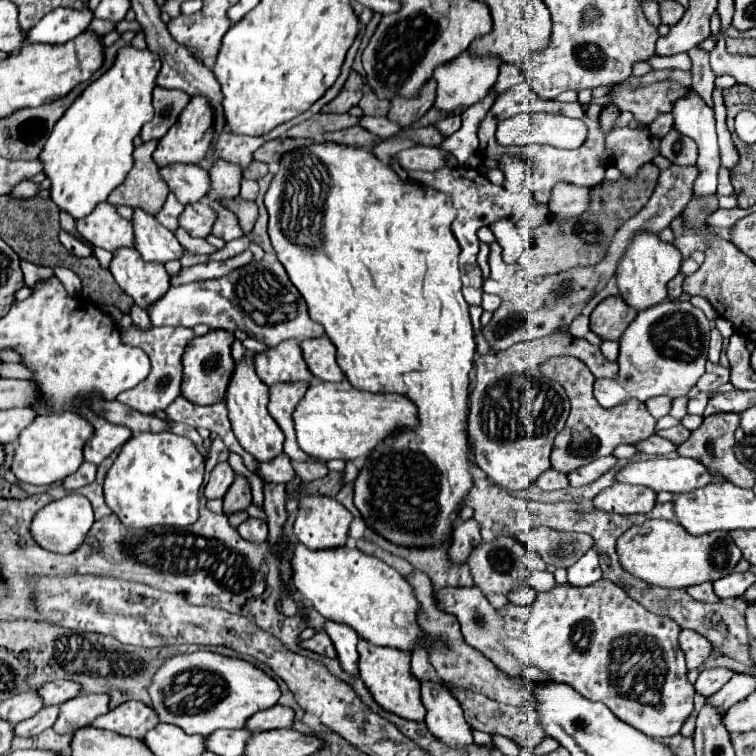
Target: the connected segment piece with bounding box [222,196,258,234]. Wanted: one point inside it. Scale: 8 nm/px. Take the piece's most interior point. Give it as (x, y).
(246, 212)

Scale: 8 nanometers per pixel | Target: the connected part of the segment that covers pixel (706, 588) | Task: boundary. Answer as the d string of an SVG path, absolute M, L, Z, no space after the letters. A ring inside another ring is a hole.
M702 582L688 588L688 594L700 602L720 602L720 598L712 590L712 582Z

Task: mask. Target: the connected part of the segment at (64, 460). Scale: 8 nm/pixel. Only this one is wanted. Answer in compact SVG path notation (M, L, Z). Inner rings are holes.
M74 412L36 416L34 422L26 426L18 438L10 472L18 478L18 482L32 486L48 486L60 482L78 470L78 466L84 462L82 448L88 438L92 438L92 424Z

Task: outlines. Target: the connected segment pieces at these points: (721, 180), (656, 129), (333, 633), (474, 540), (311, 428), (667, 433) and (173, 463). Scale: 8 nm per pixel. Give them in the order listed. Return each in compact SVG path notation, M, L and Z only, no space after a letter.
M720 168L720 174L718 174L718 194L720 196L728 196L728 194L734 194L734 188L730 184L730 174L726 168Z
M662 114L658 116L652 124L650 124L650 132L656 136L656 138L664 138L672 128L672 114Z
M326 622L324 630L332 638L332 644L340 660L340 668L350 676L358 676L358 650L356 650L358 636L354 634L354 630L348 628L346 624L336 622Z
M466 520L456 524L452 534L452 546L448 548L450 562L466 562L470 556L470 550L474 550L480 544L480 528L476 520Z
M348 380L314 382L298 402L294 414L298 446L312 462L328 462L334 458L356 460L366 458L378 442L418 422L416 406L400 394L370 394L356 390Z
M680 424L680 426L668 428L668 430L658 430L656 434L658 434L658 436L662 436L662 438L666 438L666 440L670 440L670 442L674 442L674 444L678 446L678 444L682 444L682 442L686 442L686 440L688 440L690 430L686 430L686 428Z
M142 432L132 436L104 480L106 506L118 516L124 526L190 526L200 514L200 486L204 482L204 456L196 446L170 432Z

